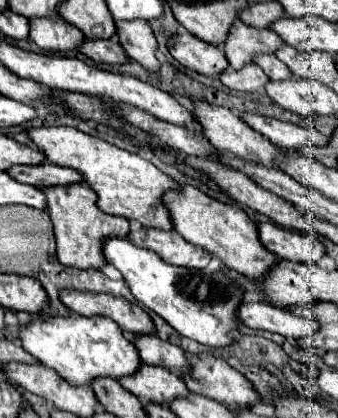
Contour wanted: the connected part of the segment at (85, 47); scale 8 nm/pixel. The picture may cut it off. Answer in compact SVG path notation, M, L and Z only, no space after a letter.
M111 37L111 39L85 39L79 45L79 51L97 63L115 65L115 63L127 61L125 51L121 49L121 45L115 37Z

